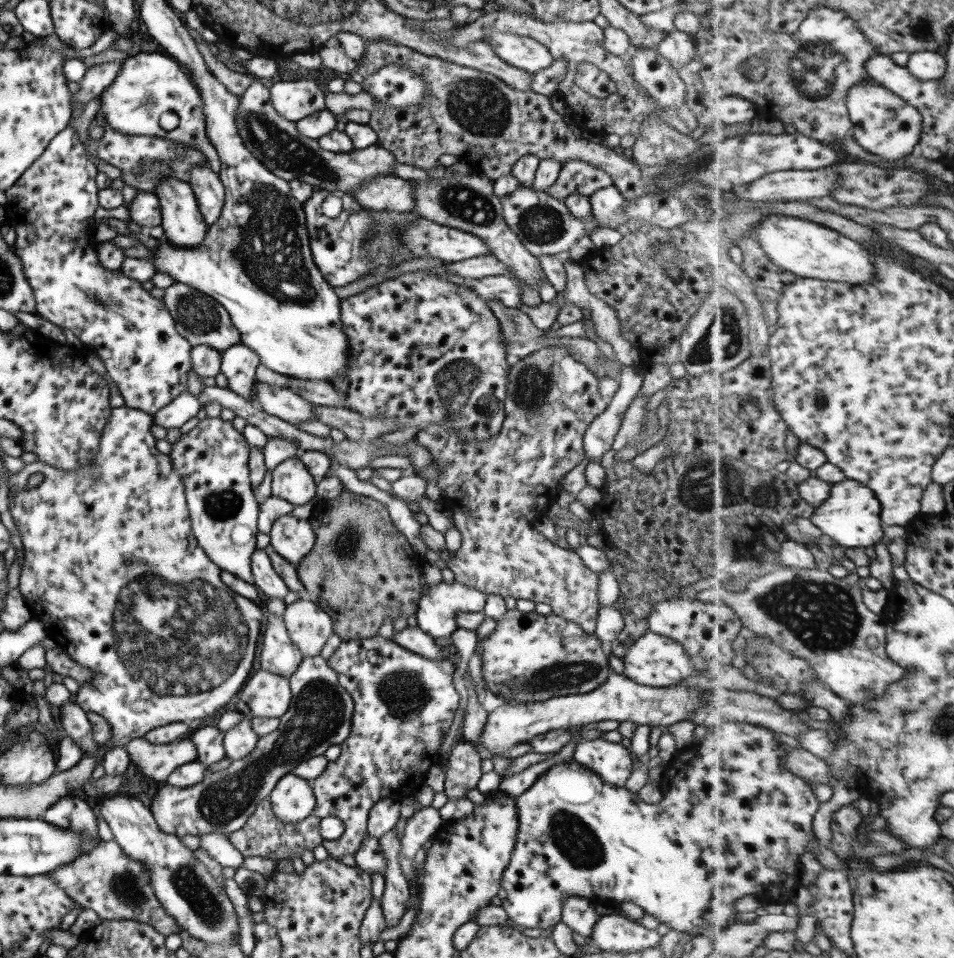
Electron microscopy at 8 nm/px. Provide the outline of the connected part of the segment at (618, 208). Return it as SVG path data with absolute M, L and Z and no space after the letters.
M613 184L595 190L589 196L589 199L591 212L600 221L602 227L613 228L626 233L623 208L627 203L627 199Z

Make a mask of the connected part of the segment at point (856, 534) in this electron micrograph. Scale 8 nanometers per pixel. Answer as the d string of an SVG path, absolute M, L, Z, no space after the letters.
M848 479L833 486L832 497L822 506L813 509L810 519L824 535L840 545L850 548L876 548L886 536L882 526L883 509L883 503L878 499L876 491L859 481Z

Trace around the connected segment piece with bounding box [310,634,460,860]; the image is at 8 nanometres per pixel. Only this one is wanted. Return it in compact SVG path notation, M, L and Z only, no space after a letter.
M379 634L372 638L342 640L326 662L337 674L339 685L354 701L352 732L340 745L340 756L330 761L322 774L310 782L316 801L313 814L318 818L340 818L344 823L344 834L338 840L322 842L331 854L330 857L338 860L345 854L354 854L362 846L368 835L369 812L376 802L384 799L401 802L425 783L427 772L438 761L440 746L460 706L460 695L452 684L454 661L424 658Z

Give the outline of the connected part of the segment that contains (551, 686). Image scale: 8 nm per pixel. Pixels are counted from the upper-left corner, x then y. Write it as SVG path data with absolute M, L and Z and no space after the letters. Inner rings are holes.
M508 609L505 612L505 615L497 622L496 628L492 631L492 634L481 640L477 643L475 650L479 652L479 655L482 659L481 673L483 680L485 680L485 686L487 690L492 694L497 694L505 700L512 700L511 704L522 704L522 703L538 703L544 702L545 700L554 698L554 697L563 697L573 694L585 694L598 688L612 671L610 665L608 664L608 656L602 651L601 641L594 635L594 633L588 633L585 630L582 630L575 622L568 621L565 618L556 616L554 613L548 614L546 616L542 614L536 614L536 611L532 612L520 612L516 609Z

